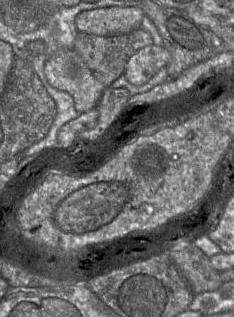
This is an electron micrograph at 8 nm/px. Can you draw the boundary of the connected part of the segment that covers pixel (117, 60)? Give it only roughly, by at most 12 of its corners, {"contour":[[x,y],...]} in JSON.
{"contour":[[142,27],[117,36],[79,32],[74,50],[105,87],[153,45]]}

